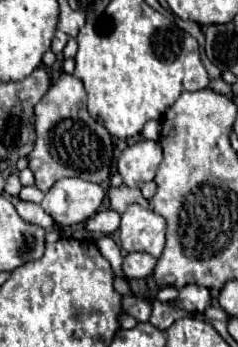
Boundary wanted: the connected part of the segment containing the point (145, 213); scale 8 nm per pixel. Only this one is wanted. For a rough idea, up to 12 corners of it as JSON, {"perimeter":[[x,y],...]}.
{"perimeter":[[141,205],[121,215],[121,247],[159,259],[167,221]]}

